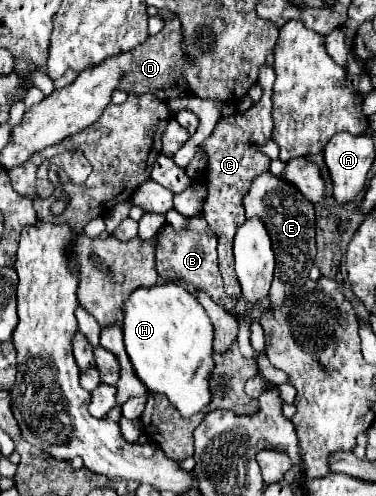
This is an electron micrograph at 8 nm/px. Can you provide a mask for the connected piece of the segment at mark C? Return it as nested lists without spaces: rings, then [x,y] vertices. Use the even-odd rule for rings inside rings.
[[[262,65],[262,71],[258,73],[258,83],[262,85],[264,93],[262,99],[254,105],[254,109],[248,109],[246,113],[234,113],[230,117],[224,117],[218,121],[214,133],[206,139],[206,157],[208,157],[208,171],[202,175],[204,183],[208,187],[208,197],[204,201],[202,215],[208,221],[210,229],[218,235],[218,261],[220,261],[220,273],[224,281],[224,289],[230,297],[240,295],[240,285],[234,273],[234,255],[232,255],[232,239],[236,229],[244,223],[244,207],[242,197],[248,191],[254,177],[264,173],[268,169],[270,159],[252,147],[250,143],[266,143],[272,137],[272,83],[274,83],[274,69],[268,65]]]

